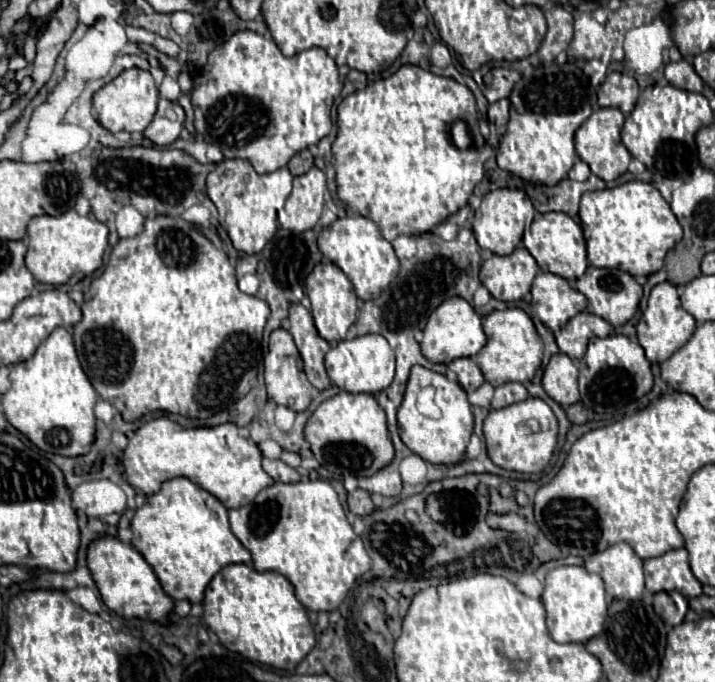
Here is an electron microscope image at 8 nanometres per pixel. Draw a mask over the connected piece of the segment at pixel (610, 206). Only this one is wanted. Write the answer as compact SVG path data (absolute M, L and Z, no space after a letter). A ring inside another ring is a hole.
M630 180L616 188L586 192L578 216L586 238L588 260L596 268L618 268L632 276L650 276L662 268L666 252L682 240L682 226L650 182Z

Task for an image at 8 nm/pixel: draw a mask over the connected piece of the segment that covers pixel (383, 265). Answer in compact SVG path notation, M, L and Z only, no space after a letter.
M346 216L326 226L318 236L318 248L350 278L358 298L362 300L378 298L392 284L400 270L392 244L382 238L378 224L364 216Z

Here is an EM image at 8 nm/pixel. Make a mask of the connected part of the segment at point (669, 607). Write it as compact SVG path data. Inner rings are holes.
M674 591L674 598L668 592L654 594L654 610L664 618L664 622L670 626L676 626L684 620L686 610L689 609L688 600L679 592Z

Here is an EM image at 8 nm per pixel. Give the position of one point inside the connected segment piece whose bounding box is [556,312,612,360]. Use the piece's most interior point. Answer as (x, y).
(572, 339)

